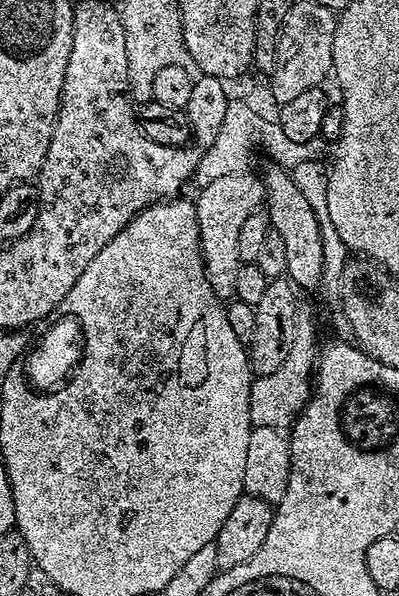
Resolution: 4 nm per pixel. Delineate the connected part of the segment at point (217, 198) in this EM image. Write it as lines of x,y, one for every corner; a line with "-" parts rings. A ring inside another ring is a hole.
252,172
220,176
204,186
201,194
194,198
198,232
200,233
200,250
204,254
204,267
212,285
212,291
222,300
235,295
234,284
238,280
238,272
242,265
238,252
238,232
242,232
242,224
246,224
246,216
257,213
265,201
264,183

